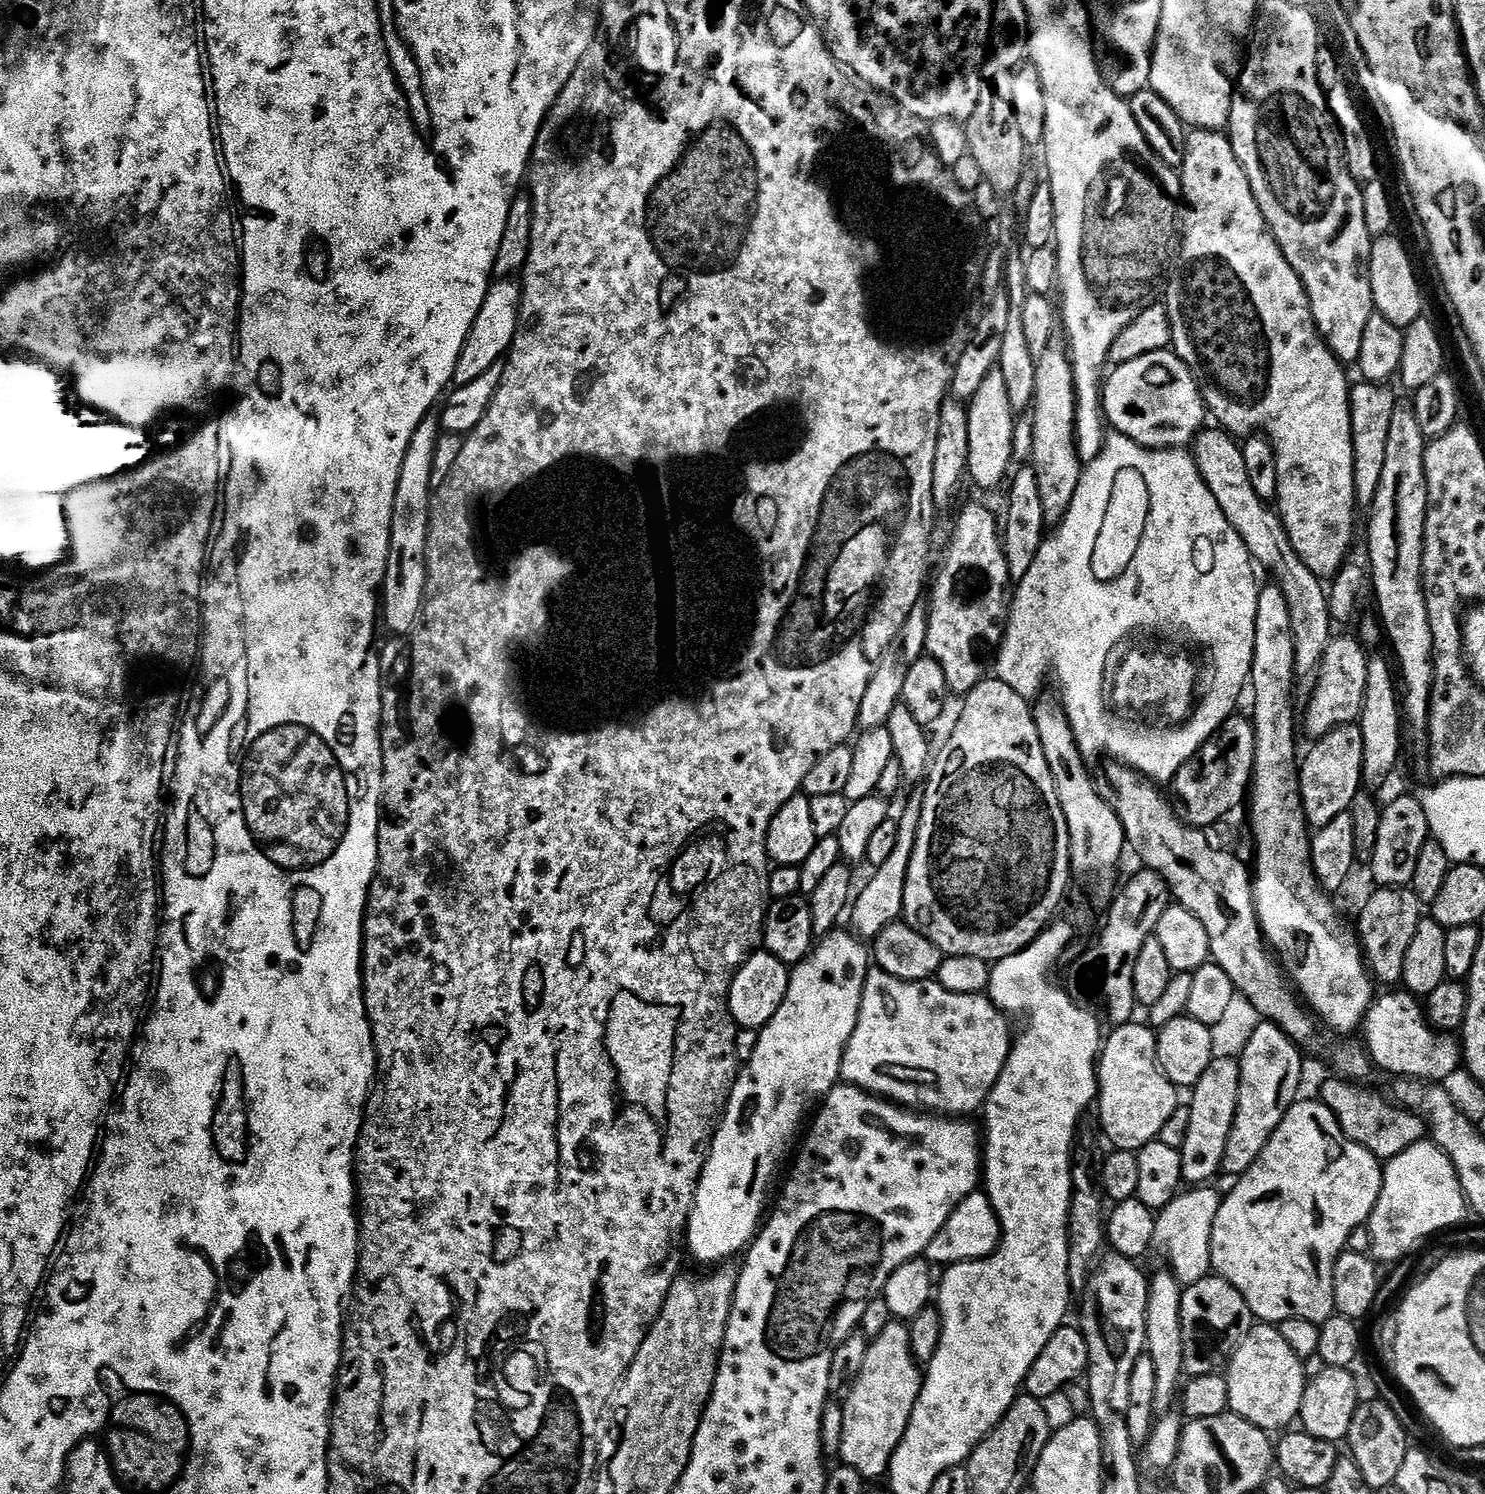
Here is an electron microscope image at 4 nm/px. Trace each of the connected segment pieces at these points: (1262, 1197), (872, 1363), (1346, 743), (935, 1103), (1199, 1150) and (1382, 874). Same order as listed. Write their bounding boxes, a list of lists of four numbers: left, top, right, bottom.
[[1211,1102,1384,1326],[838,1323,922,1478],[1298,726,1366,830],[842,980,1014,1118],[1180,1057,1241,1186],[1372,794,1430,889]]

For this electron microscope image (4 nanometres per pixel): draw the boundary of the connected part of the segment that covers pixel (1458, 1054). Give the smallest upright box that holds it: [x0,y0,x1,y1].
[1362,990,1462,1082]

